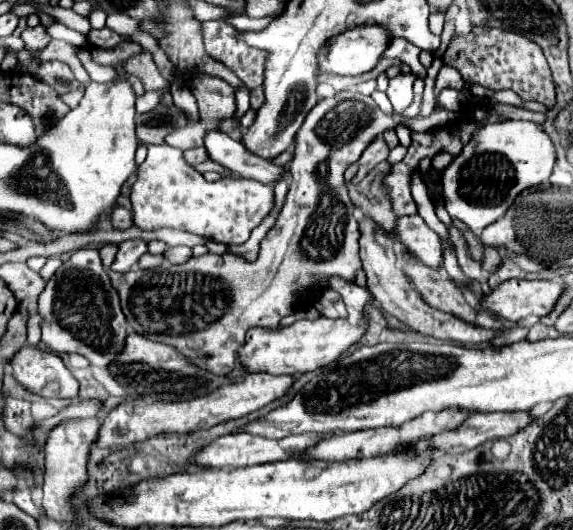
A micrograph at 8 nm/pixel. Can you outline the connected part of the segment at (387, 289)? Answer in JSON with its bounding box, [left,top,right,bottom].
[359,218,499,344]

